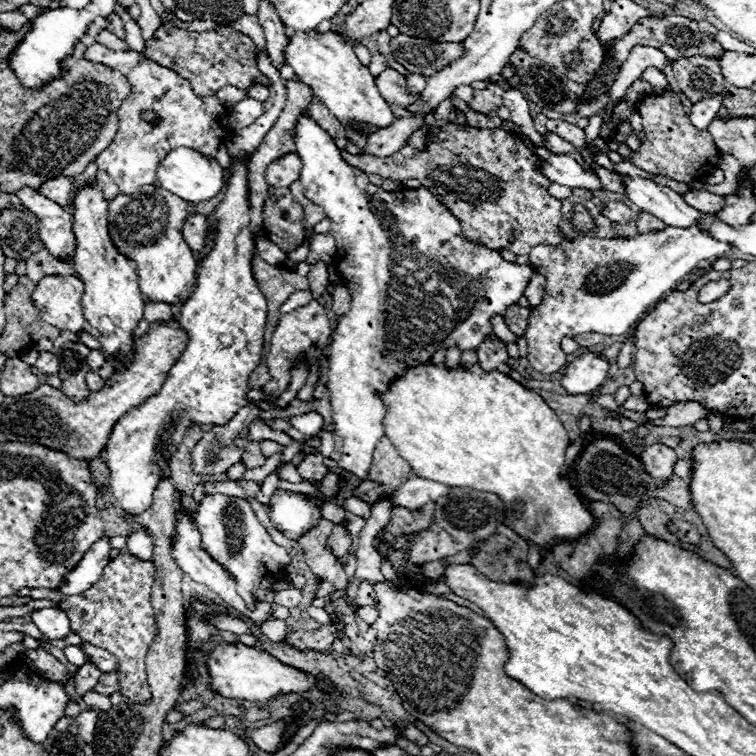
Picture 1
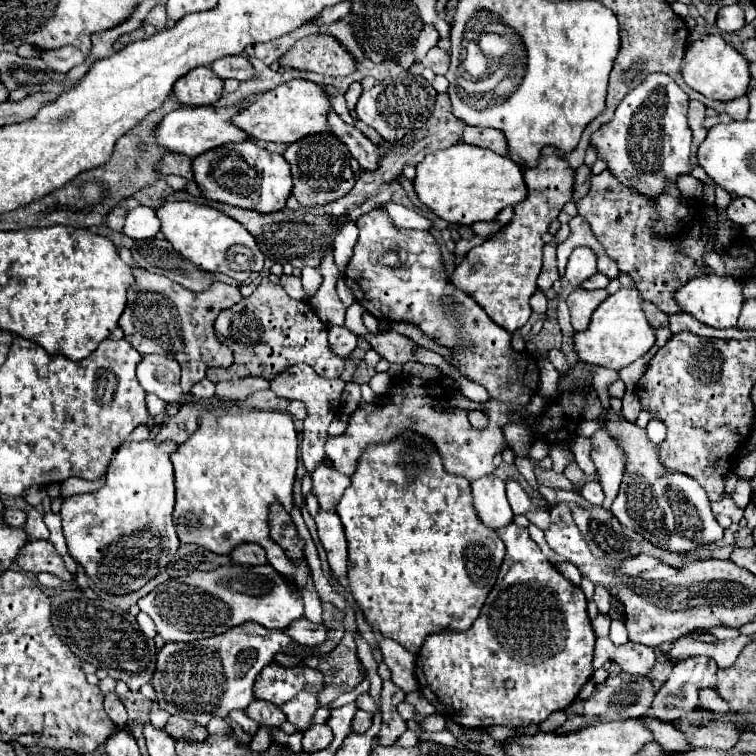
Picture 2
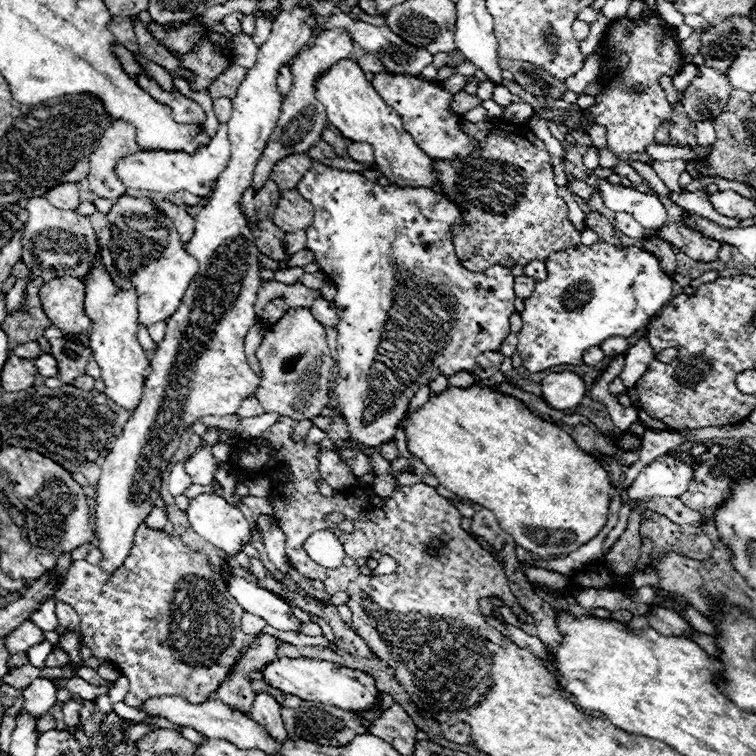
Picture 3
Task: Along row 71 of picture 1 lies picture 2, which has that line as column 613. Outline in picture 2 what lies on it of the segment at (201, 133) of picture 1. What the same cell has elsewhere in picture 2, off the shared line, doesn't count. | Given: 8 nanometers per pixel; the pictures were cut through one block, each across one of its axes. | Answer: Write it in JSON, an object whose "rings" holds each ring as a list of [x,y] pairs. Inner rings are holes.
{"rings":[[[648,74],[640,86],[630,90],[616,108],[612,122],[592,134],[592,144],[608,162],[608,170],[624,184],[656,198],[668,180],[690,172],[692,130],[688,126],[688,96],[668,74]]]}

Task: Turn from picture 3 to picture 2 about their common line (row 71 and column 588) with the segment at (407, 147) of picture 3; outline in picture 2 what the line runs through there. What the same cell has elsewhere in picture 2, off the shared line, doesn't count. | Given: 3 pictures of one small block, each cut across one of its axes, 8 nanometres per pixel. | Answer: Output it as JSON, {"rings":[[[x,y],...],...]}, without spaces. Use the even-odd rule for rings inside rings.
{"rings":[[[620,288],[616,294],[610,294],[592,314],[588,330],[576,332],[574,350],[578,352],[578,358],[588,364],[620,370],[646,354],[654,346],[654,328],[646,320],[642,302],[636,288]]]}

